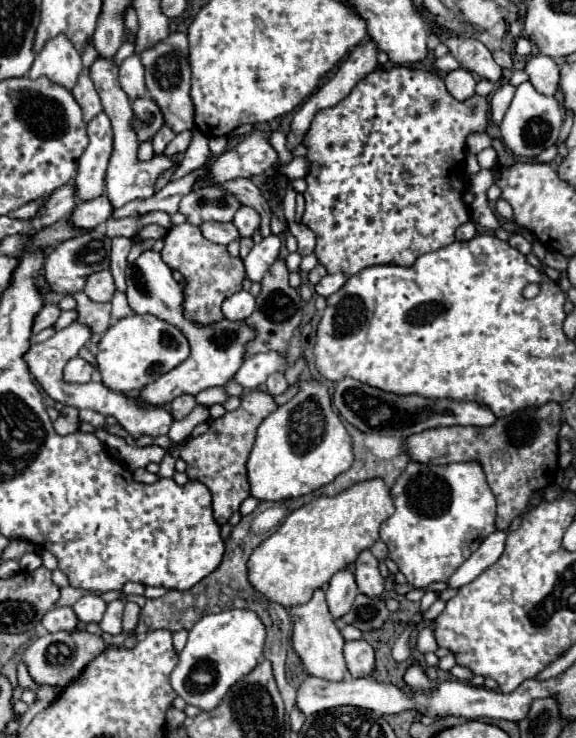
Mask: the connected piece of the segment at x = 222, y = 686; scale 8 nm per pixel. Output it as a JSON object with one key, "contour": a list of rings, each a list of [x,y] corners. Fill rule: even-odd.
{"contour":[[[229,609],[215,615],[205,615],[189,631],[185,649],[179,653],[179,663],[171,673],[173,691],[201,711],[213,711],[221,705],[225,693],[245,677],[263,655],[265,629],[259,617],[247,609]]]}

